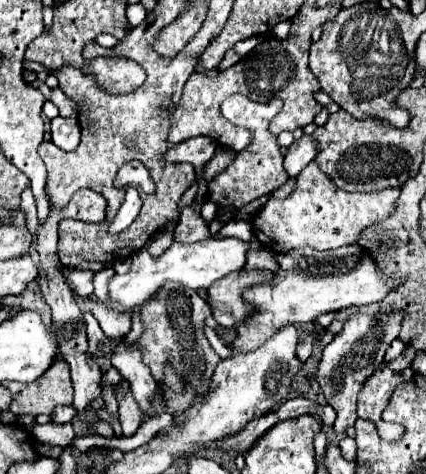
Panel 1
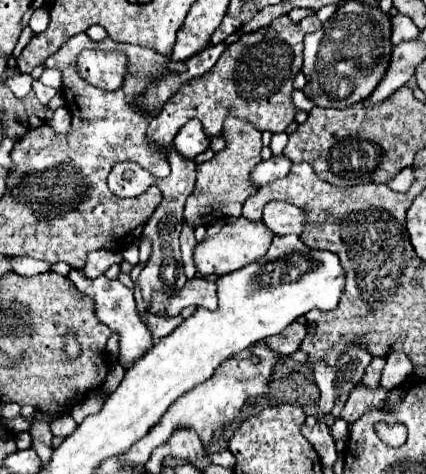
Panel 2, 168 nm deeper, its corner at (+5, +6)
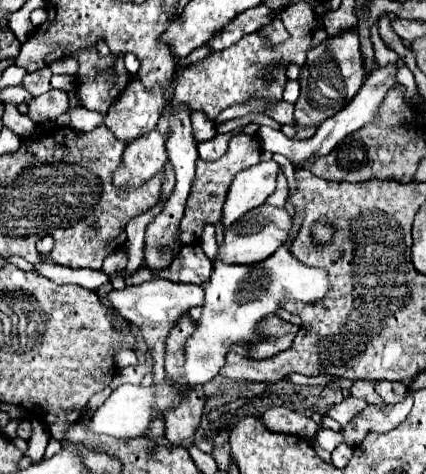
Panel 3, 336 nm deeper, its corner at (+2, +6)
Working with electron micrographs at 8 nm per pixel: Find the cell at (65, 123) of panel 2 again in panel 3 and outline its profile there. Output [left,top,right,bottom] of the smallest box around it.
[69,109,103,131]

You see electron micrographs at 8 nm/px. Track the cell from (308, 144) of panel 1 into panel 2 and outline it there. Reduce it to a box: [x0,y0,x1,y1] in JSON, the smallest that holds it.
[250,155,292,187]

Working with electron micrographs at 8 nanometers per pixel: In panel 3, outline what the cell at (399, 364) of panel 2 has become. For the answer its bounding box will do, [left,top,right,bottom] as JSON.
[375,381,407,403]

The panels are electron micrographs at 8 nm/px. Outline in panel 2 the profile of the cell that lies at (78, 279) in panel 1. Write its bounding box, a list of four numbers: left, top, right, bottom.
[82,249,122,279]

